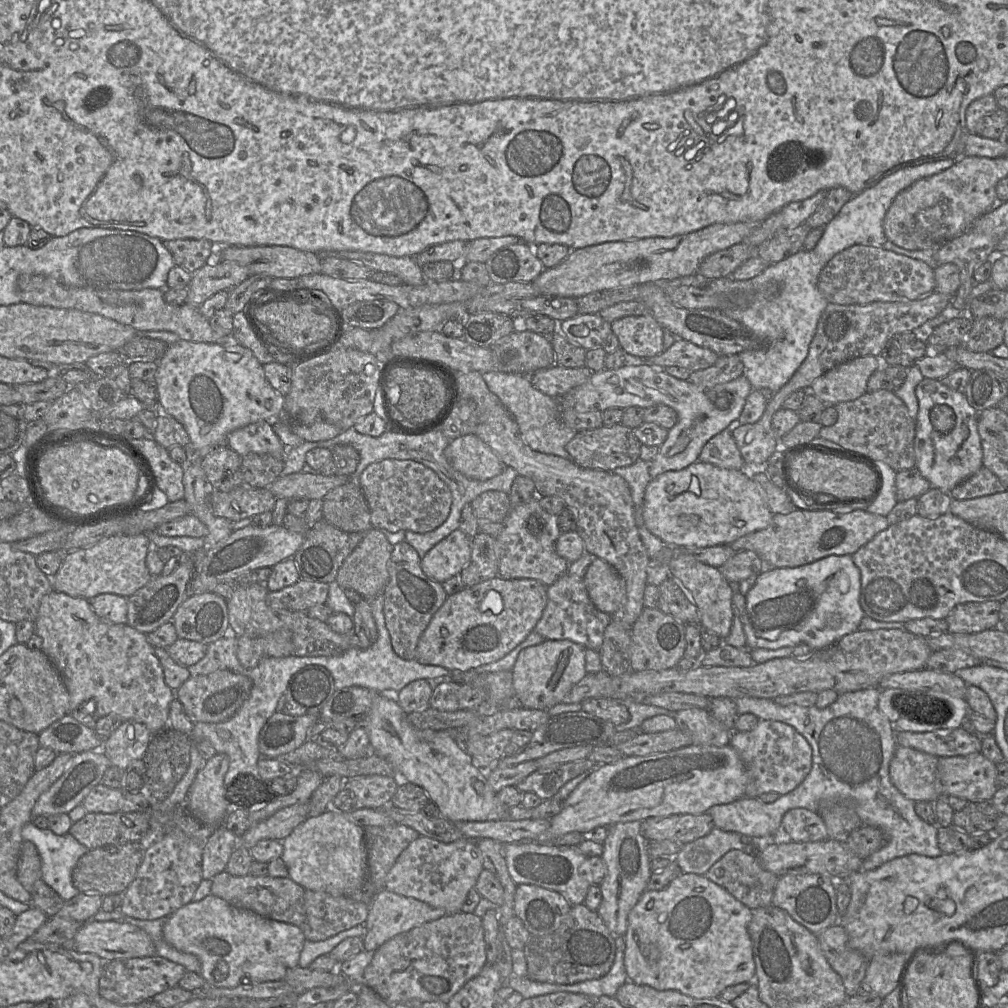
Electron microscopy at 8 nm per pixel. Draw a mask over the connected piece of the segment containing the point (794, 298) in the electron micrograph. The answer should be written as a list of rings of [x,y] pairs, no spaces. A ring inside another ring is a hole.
[[[950,157],[921,165],[905,167],[881,179],[864,191],[854,194],[853,197],[841,208],[839,213],[824,227],[824,233],[815,248],[806,251],[801,249],[796,254],[768,266],[761,274],[745,281],[735,281],[729,277],[714,279],[707,282],[707,288],[718,295],[733,296],[744,294],[752,301],[740,307],[728,303],[722,312],[733,320],[738,321],[750,330],[760,341],[760,348],[746,350],[738,354],[744,365],[743,375],[750,381],[754,390],[768,388],[774,393],[778,392],[795,374],[808,356],[810,344],[815,336],[819,319],[821,318],[829,301],[818,290],[818,279],[827,263],[838,253],[854,245],[882,247],[887,238],[884,233],[884,218],[896,196],[909,188],[917,181],[938,174],[951,167],[956,157]],[[767,283],[776,283],[778,293],[769,298],[756,299],[754,296],[759,287]]]

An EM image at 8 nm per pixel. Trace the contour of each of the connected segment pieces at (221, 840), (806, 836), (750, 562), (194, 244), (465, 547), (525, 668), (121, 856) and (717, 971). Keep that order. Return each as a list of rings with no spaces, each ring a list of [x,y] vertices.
[[[225,826],[216,827],[207,839],[202,853],[202,878],[212,879],[225,871],[229,858],[238,845],[238,837]]]
[[[806,808],[787,811],[781,822],[781,831],[794,842],[817,842],[828,839],[823,819]]]
[[[739,551],[718,569],[728,582],[740,583],[757,577],[763,569],[763,560],[753,551]]]
[[[175,239],[163,241],[163,244],[171,252],[175,264],[190,273],[211,262],[218,247],[206,239]]]
[[[460,528],[433,546],[423,558],[421,568],[430,579],[443,583],[459,576],[471,558],[471,538]]]
[[[545,640],[522,650],[511,670],[517,704],[526,709],[548,710],[562,703],[565,695],[587,674],[585,650],[570,640]]]
[[[139,842],[107,845],[88,850],[72,870],[72,882],[83,893],[98,893],[102,896],[123,893],[135,879],[145,850]]]
[[[681,873],[662,890],[646,890],[627,918],[624,965],[629,981],[656,990],[676,990],[696,999],[717,998],[729,986],[751,983],[756,966],[748,932],[752,910],[705,875]]]

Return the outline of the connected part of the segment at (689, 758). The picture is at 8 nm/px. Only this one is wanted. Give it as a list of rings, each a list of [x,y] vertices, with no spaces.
[[[690,745],[647,756],[624,757],[616,763],[599,765],[590,772],[564,800],[560,813],[550,819],[549,830],[543,839],[553,841],[570,832],[585,834],[600,826],[643,821],[650,817],[704,814],[715,805],[731,803],[744,797],[746,784],[747,775],[743,763],[731,745]]]

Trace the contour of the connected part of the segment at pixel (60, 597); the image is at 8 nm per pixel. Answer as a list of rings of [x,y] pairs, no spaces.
[[[56,590],[42,598],[34,625],[35,633],[42,639],[42,652],[57,669],[69,692],[68,714],[83,703],[94,700],[98,718],[117,714],[123,720],[144,724],[153,734],[170,728],[169,708],[176,696],[165,682],[163,668],[147,634],[128,624],[114,624],[102,619],[94,612],[89,600]]]

